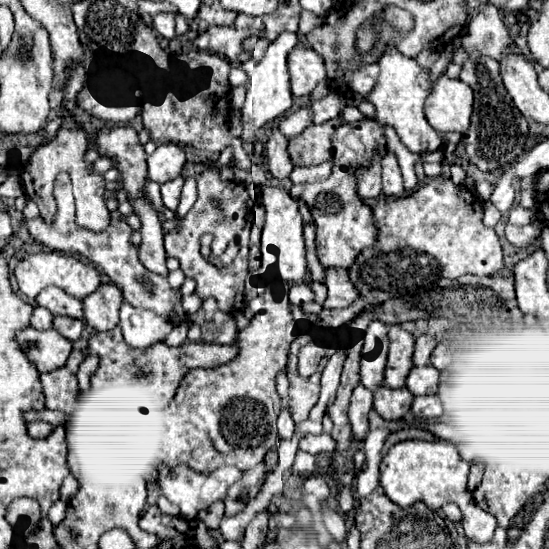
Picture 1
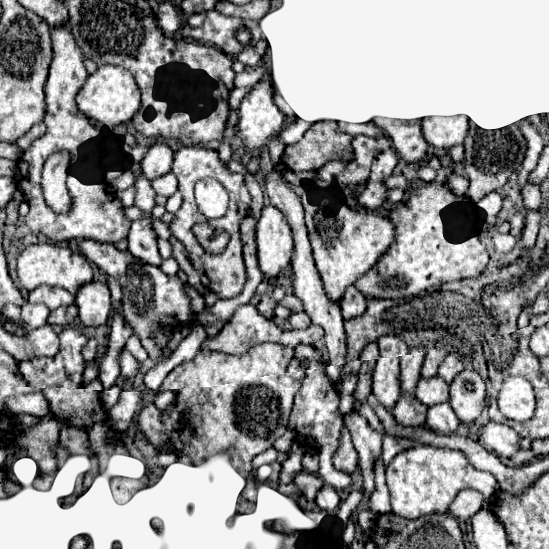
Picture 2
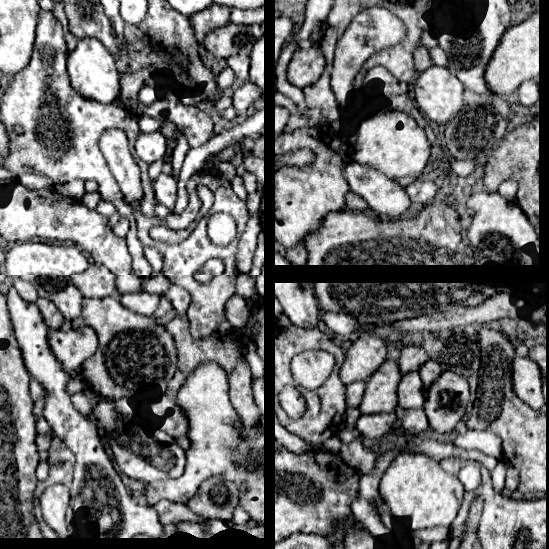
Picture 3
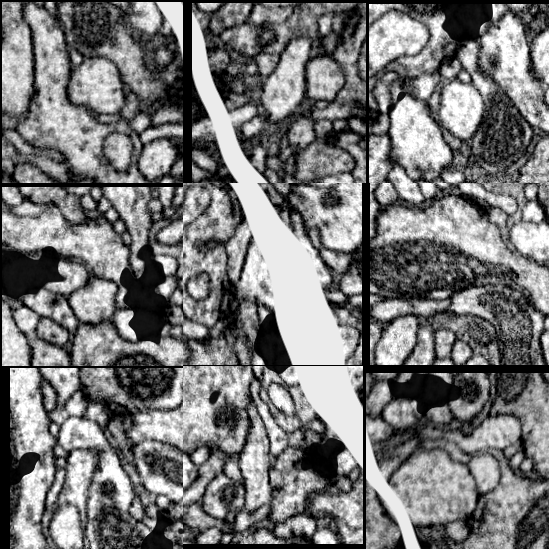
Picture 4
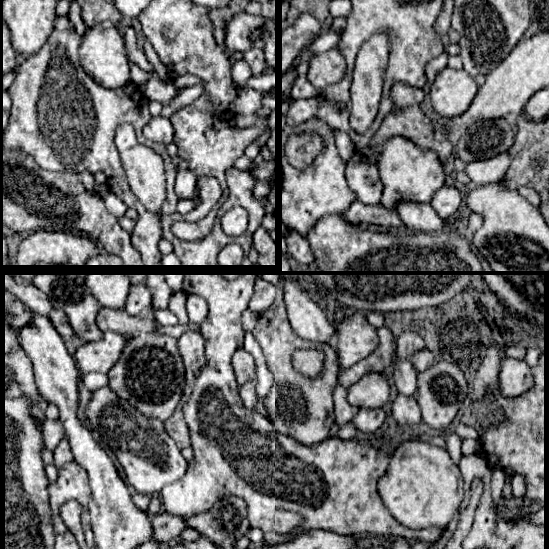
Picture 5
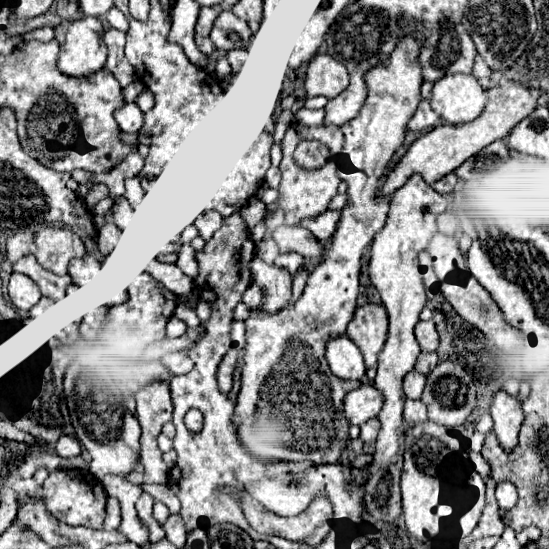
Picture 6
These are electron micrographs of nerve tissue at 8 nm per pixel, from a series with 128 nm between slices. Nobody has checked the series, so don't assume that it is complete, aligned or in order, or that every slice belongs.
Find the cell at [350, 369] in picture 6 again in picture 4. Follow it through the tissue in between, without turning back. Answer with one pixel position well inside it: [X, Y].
[261, 279]

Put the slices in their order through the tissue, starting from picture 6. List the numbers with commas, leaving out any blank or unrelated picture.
6, 5, 3, 4, 1, 2

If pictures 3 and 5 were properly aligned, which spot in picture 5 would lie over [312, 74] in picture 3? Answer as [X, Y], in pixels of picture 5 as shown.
[330, 80]

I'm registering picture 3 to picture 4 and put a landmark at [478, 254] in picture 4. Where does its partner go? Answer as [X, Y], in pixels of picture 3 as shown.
[451, 253]

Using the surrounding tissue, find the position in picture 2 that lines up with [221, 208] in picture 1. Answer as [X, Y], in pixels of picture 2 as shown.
[212, 200]

